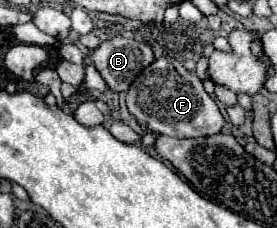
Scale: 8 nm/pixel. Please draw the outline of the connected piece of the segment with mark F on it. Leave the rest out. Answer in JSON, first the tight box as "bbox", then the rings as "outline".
{"bbox":[126,59,224,139],"outline":[[[156,59],[146,67],[130,85],[126,93],[126,107],[130,115],[140,123],[148,125],[152,133],[176,137],[176,139],[192,139],[192,137],[208,137],[216,135],[224,127],[224,117],[216,105],[216,101],[204,91],[202,81],[194,71],[188,71],[176,59]]]}

